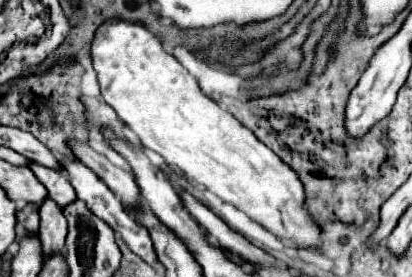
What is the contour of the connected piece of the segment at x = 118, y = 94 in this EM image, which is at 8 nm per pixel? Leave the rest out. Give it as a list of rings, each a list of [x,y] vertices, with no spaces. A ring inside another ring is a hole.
[[[105,21],[91,45],[91,57],[103,99],[147,149],[159,153],[185,177],[203,183],[207,191],[243,211],[275,237],[287,239],[291,247],[321,249],[323,233],[305,205],[305,189],[297,173],[229,111],[205,97],[197,79],[163,49],[151,31],[127,21]]]

